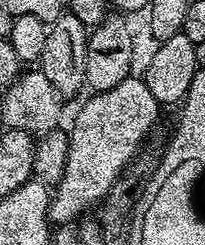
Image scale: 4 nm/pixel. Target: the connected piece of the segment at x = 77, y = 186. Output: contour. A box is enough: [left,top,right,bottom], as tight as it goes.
[48,75,162,225]

